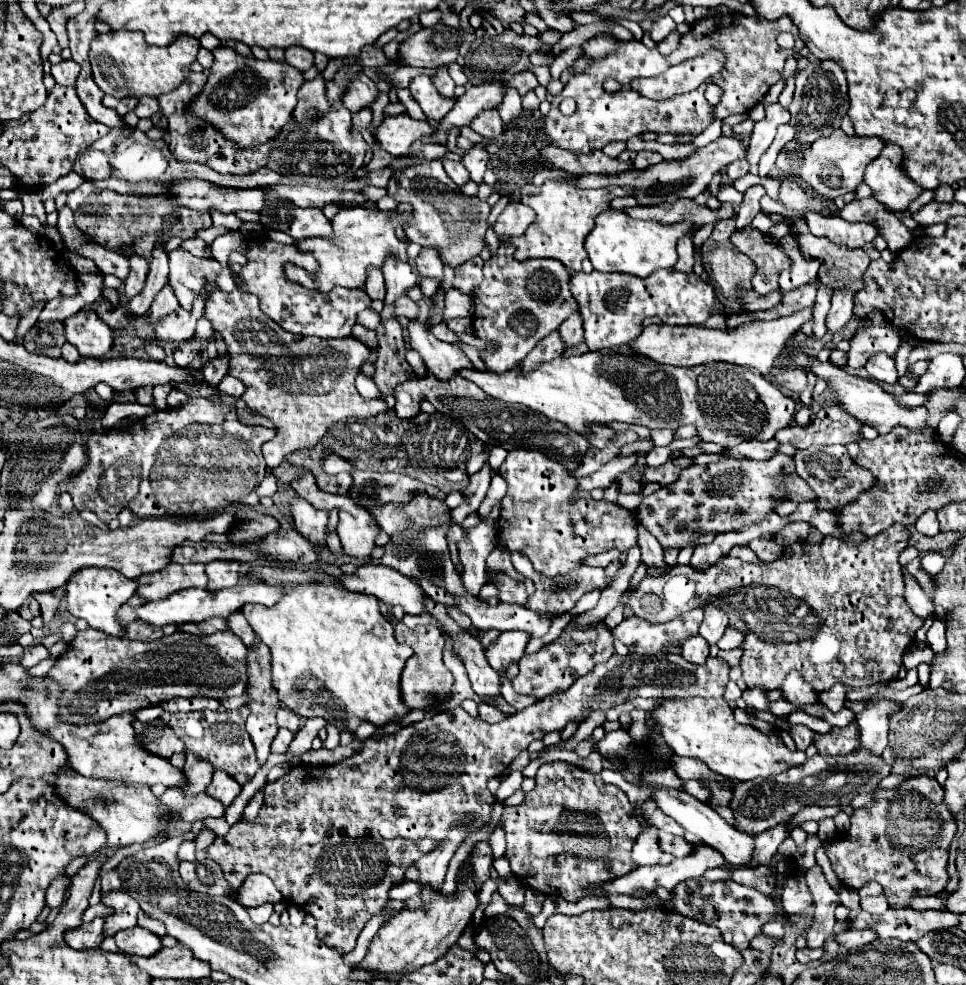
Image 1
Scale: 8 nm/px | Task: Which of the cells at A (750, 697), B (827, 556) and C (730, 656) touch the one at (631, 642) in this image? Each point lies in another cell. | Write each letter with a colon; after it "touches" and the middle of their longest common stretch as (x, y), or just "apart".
A: apart
B: touches (669, 620)
C: apart

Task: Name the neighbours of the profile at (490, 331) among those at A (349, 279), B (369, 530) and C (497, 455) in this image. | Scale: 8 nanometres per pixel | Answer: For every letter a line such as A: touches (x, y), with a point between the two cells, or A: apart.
A: apart
B: apart
C: apart

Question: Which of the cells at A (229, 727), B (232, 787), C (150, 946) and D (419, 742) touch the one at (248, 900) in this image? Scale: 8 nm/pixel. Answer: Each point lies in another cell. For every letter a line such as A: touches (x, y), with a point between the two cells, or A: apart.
A: apart
B: apart
C: apart
D: touches (267, 877)

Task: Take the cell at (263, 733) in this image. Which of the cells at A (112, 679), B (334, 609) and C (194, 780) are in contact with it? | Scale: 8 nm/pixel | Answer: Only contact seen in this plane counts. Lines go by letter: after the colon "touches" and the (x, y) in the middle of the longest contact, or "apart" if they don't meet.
A: touches (247, 671)
B: touches (270, 670)
C: apart

